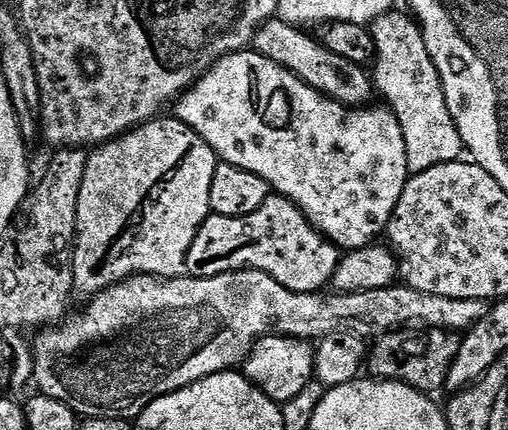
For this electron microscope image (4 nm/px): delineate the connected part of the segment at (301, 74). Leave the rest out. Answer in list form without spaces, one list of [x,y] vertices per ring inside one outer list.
[[[276,17],[269,19],[255,33],[251,47],[259,52],[267,61],[275,61],[283,69],[287,69],[295,77],[299,77],[311,89],[315,89],[328,99],[334,99],[336,103],[342,103],[344,107],[360,107],[368,104],[369,99],[375,95],[374,82],[370,72],[362,64],[346,61],[331,53],[320,38],[313,39],[308,30],[293,27],[290,23],[284,23]]]

